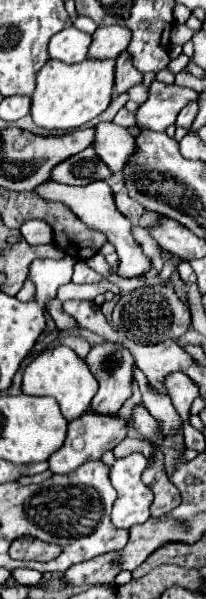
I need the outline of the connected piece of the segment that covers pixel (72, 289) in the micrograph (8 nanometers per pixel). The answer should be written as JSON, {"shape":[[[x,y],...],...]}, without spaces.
{"shape":[[[102,278],[100,284],[74,284],[74,282],[70,282],[70,284],[58,288],[58,300],[60,302],[66,302],[66,300],[94,300],[98,294],[104,294],[106,290],[110,290],[114,294],[120,294],[120,290],[104,278]]]}

